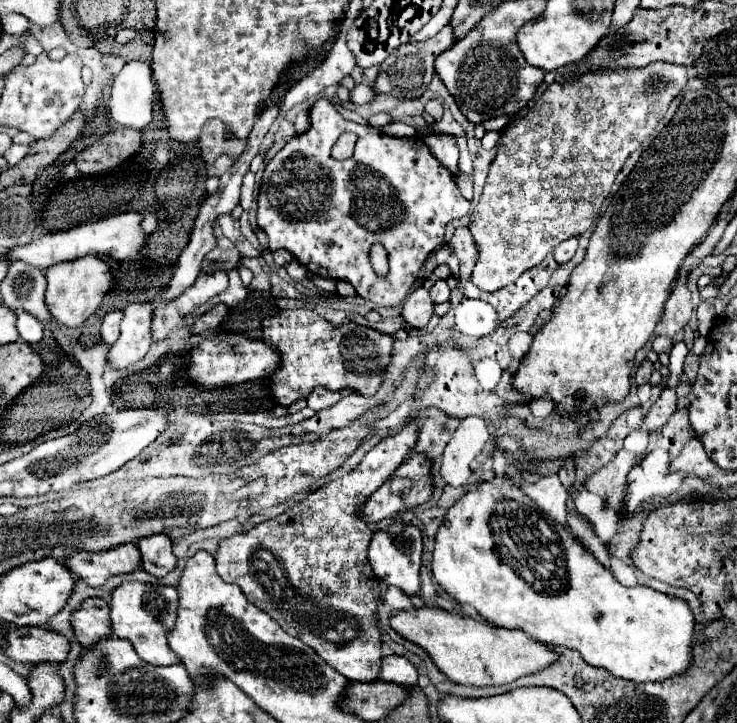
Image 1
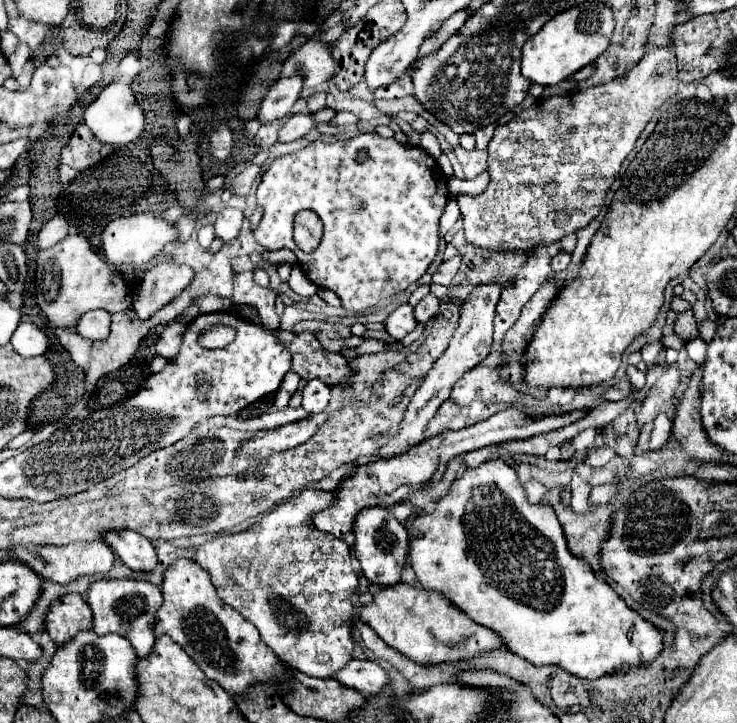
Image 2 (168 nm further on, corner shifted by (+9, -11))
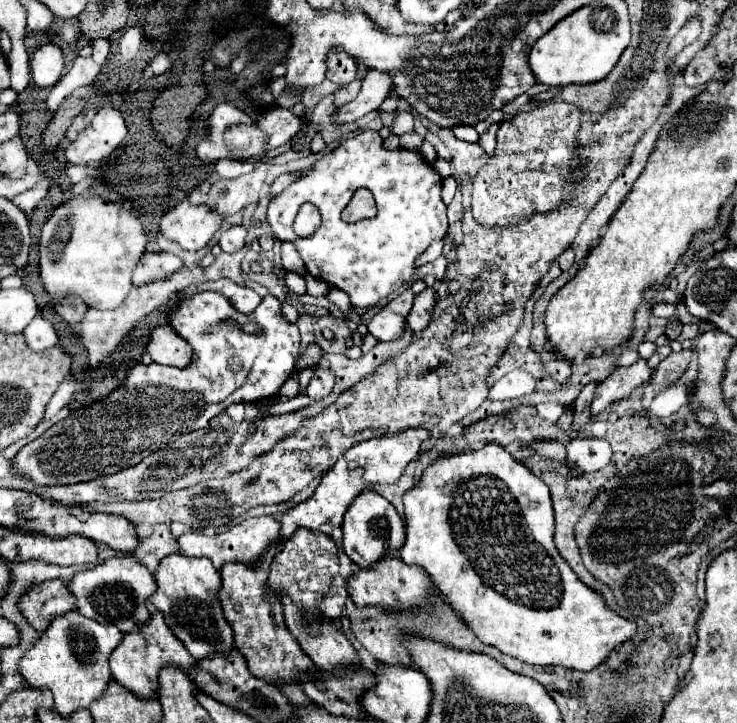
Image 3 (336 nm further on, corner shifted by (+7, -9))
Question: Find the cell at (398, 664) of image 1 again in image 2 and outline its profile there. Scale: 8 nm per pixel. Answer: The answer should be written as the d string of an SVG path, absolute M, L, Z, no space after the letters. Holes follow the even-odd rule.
M358 658L350 660L350 664L338 670L334 678L362 694L376 694L382 690L382 686L388 686L388 674L376 662Z

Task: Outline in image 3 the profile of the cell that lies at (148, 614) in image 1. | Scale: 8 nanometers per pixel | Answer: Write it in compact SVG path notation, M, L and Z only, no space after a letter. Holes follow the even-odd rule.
M122 556L78 572L74 580L68 582L68 590L74 594L80 614L100 624L114 624L120 632L128 634L130 630L148 624L150 612L146 608L146 600L156 592L156 580L134 556Z

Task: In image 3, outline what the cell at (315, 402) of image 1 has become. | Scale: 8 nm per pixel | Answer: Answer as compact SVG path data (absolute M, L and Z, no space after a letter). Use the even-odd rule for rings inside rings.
M316 368L314 370L314 378L310 380L308 388L306 388L306 396L314 402L318 400L324 400L334 388L334 374L330 370L320 370Z

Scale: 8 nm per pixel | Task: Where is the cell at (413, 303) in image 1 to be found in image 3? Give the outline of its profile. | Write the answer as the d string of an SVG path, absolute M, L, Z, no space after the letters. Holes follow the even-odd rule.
M404 290L392 302L388 302L370 322L368 332L378 340L396 340L402 338L406 332L406 316L412 308L412 290Z

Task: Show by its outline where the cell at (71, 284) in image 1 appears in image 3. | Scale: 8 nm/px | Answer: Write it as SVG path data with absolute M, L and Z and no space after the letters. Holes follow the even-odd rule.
M78 196L50 216L40 234L40 278L50 298L82 298L90 308L114 310L132 290L132 272L146 250L140 220L100 196Z

